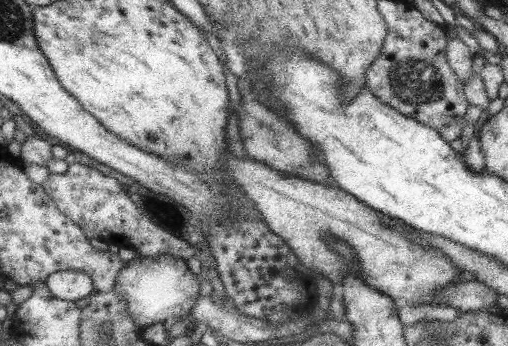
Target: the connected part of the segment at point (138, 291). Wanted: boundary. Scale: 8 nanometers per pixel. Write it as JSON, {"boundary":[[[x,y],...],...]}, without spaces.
{"boundary":[[[170,254],[146,258],[136,255],[119,272],[115,280],[115,293],[126,301],[126,311],[140,328],[156,323],[174,324],[174,321],[189,316],[190,309],[199,296],[200,282],[192,274],[184,259],[174,258]]]}

